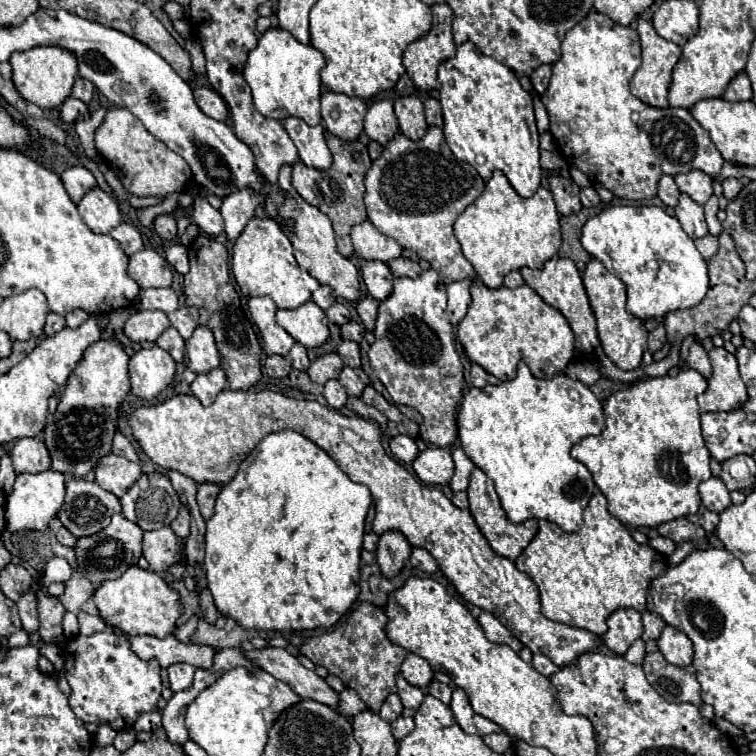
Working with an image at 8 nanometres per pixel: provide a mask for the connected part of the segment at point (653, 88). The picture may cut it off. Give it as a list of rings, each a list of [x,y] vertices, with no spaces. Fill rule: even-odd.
[[[639,18],[637,20],[637,32],[639,32],[639,38],[641,38],[641,48],[643,48],[643,64],[639,66],[639,70],[635,72],[635,76],[631,78],[631,94],[637,96],[641,102],[649,104],[649,106],[655,106],[655,108],[667,108],[669,106],[669,100],[667,100],[667,94],[669,94],[669,84],[673,82],[671,74],[673,74],[673,66],[677,64],[679,56],[681,56],[681,48],[665,38],[661,38],[651,22]]]

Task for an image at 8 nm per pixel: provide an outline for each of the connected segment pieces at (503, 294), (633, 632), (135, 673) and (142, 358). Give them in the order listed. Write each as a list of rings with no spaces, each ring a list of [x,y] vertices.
[[[473,284],[471,298],[473,302],[469,304],[467,316],[459,322],[459,330],[457,330],[457,336],[471,362],[483,366],[489,374],[493,374],[499,380],[513,380],[519,360],[523,360],[531,368],[531,374],[535,378],[551,378],[567,368],[573,356],[573,342],[575,342],[573,330],[569,328],[565,316],[557,308],[545,304],[533,288],[523,284],[519,288],[501,286],[497,290],[489,290],[483,284]]]
[[[633,608],[615,610],[607,618],[607,626],[609,630],[603,634],[603,644],[619,656],[623,656],[629,650],[629,646],[643,634],[641,612]]]
[[[103,630],[93,636],[77,636],[63,646],[61,654],[65,660],[65,678],[71,686],[69,704],[79,720],[95,722],[95,724],[109,722],[115,730],[125,730],[125,728],[133,728],[139,714],[157,708],[157,702],[161,698],[161,678],[159,678],[161,666],[155,660],[149,662],[141,660],[137,654],[131,652],[129,642],[113,634],[111,630]]]
[[[159,346],[141,348],[129,360],[129,374],[133,394],[145,400],[153,400],[173,382],[175,360]]]

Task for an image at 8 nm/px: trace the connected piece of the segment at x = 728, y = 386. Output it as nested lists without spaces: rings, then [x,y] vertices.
[[[711,348],[709,352],[713,364],[713,376],[709,378],[709,388],[697,396],[701,412],[721,412],[735,410],[747,400],[745,384],[737,370],[737,360],[725,348]]]

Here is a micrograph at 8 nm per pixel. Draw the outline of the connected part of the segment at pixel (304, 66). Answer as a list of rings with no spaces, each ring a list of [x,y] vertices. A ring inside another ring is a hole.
[[[269,28],[261,38],[257,48],[249,52],[245,62],[243,78],[251,86],[255,108],[275,120],[285,120],[287,116],[297,116],[307,124],[317,126],[321,122],[321,78],[319,72],[325,66],[323,54],[311,44],[301,44],[283,28]]]

